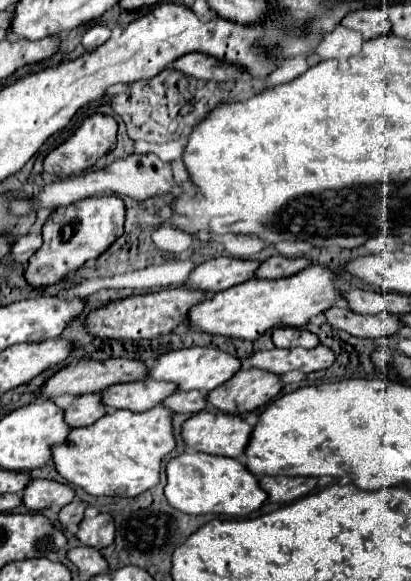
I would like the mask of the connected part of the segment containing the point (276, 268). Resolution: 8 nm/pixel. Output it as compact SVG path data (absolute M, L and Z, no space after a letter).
M271 256L261 262L261 266L255 272L255 278L263 280L277 280L277 278L287 278L303 268L307 268L311 262L307 258L285 258L285 256Z

